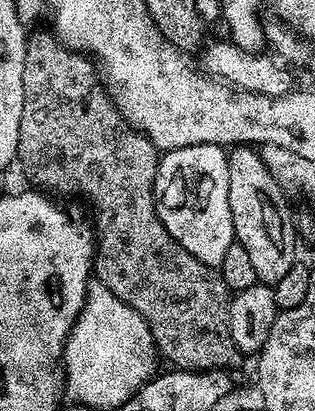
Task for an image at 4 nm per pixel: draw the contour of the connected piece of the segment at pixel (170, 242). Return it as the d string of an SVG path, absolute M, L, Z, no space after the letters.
M32 31L27 37L27 49L25 50L25 74L23 75L25 86L25 106L21 106L21 134L19 135L18 163L27 167L27 176L32 180L36 189L47 194L60 192L63 196L84 196L91 200L91 208L95 211L95 224L93 231L97 237L97 251L93 261L93 272L98 283L104 284L117 298L121 298L136 308L147 320L151 328L151 337L155 339L158 351L163 352L172 360L176 369L184 372L218 372L220 370L234 369L234 364L241 359L239 348L233 342L233 334L229 330L229 306L231 305L232 293L228 292L223 276L208 261L199 260L194 251L181 244L178 238L171 233L170 228L163 224L160 209L155 203L155 175L159 169L160 149L149 137L140 132L119 112L111 93L107 91L101 73L92 57L82 53L74 52L73 49L65 47L54 31L47 32Z

